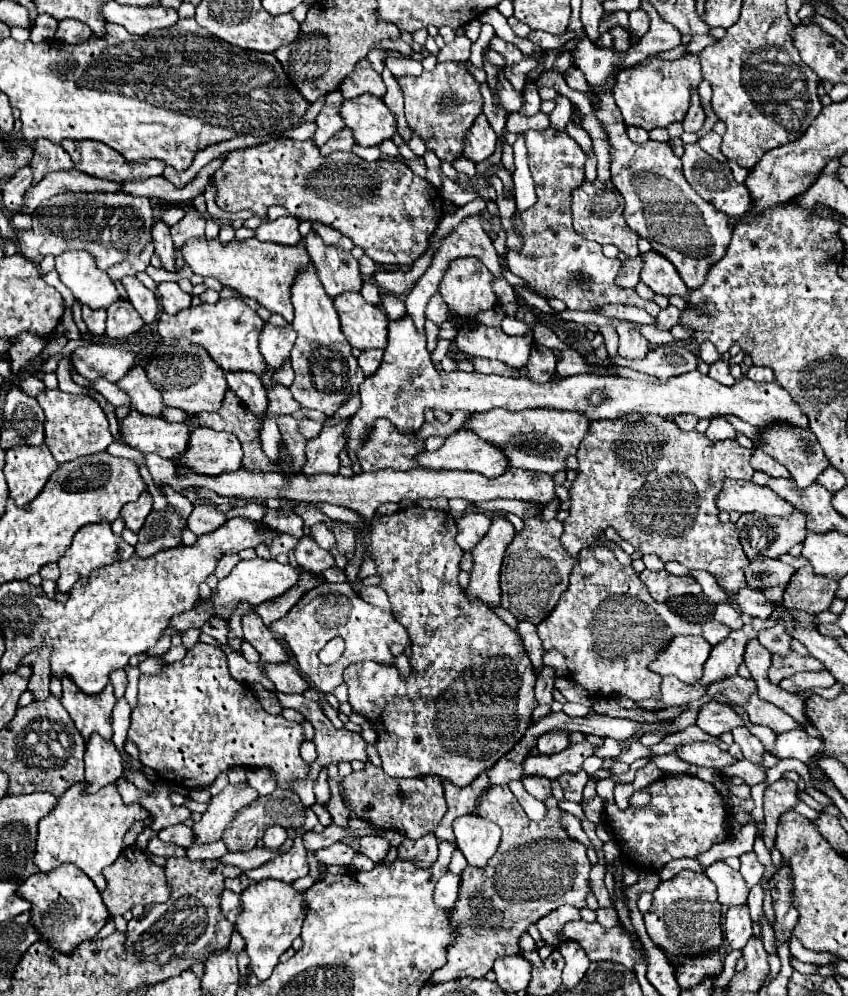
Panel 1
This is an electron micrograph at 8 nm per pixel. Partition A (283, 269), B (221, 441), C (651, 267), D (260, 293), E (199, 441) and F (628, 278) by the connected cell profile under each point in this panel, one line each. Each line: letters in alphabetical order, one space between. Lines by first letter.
A D
B E
C
F

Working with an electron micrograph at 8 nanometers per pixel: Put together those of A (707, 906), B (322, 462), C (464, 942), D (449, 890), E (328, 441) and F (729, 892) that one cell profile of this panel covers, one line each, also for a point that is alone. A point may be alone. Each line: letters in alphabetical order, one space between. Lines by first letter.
A
B E
C
D
F

